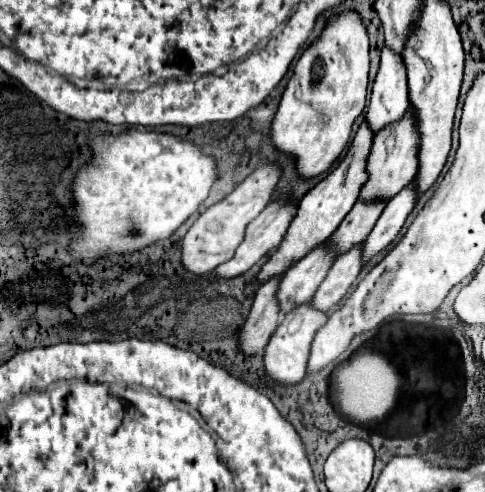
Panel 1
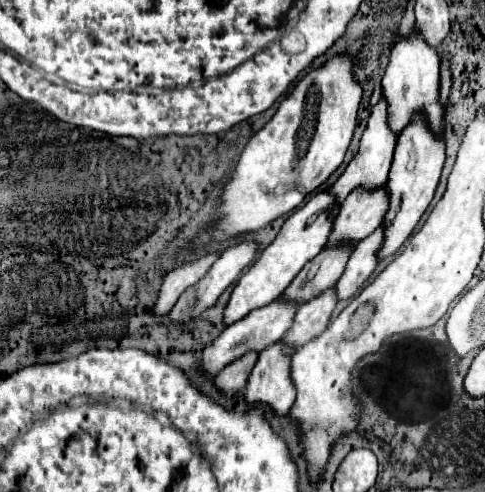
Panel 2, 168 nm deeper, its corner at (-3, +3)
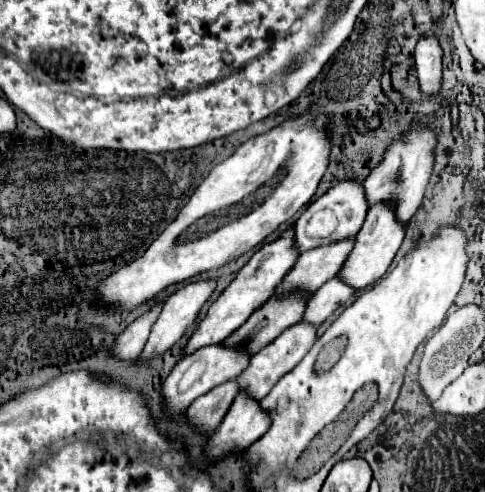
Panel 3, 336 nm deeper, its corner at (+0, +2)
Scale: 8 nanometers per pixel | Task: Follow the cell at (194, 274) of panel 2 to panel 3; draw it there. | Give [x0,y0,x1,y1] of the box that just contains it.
[112,302,164,360]

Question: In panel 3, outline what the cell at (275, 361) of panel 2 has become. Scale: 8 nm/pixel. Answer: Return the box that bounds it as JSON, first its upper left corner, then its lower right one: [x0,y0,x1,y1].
[206,390,270,458]

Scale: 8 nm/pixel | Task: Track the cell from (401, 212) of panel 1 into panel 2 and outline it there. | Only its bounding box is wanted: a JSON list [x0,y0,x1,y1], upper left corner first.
[335,229,383,301]

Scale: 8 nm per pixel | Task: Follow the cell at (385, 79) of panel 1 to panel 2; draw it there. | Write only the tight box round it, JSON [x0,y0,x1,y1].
[329,99,395,219]

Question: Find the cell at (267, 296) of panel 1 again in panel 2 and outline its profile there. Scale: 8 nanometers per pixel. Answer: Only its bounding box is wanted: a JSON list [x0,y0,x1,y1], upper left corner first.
[215,353,257,397]

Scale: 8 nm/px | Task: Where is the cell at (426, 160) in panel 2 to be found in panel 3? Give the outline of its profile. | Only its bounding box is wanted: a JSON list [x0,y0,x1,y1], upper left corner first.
[338,202,406,290]

